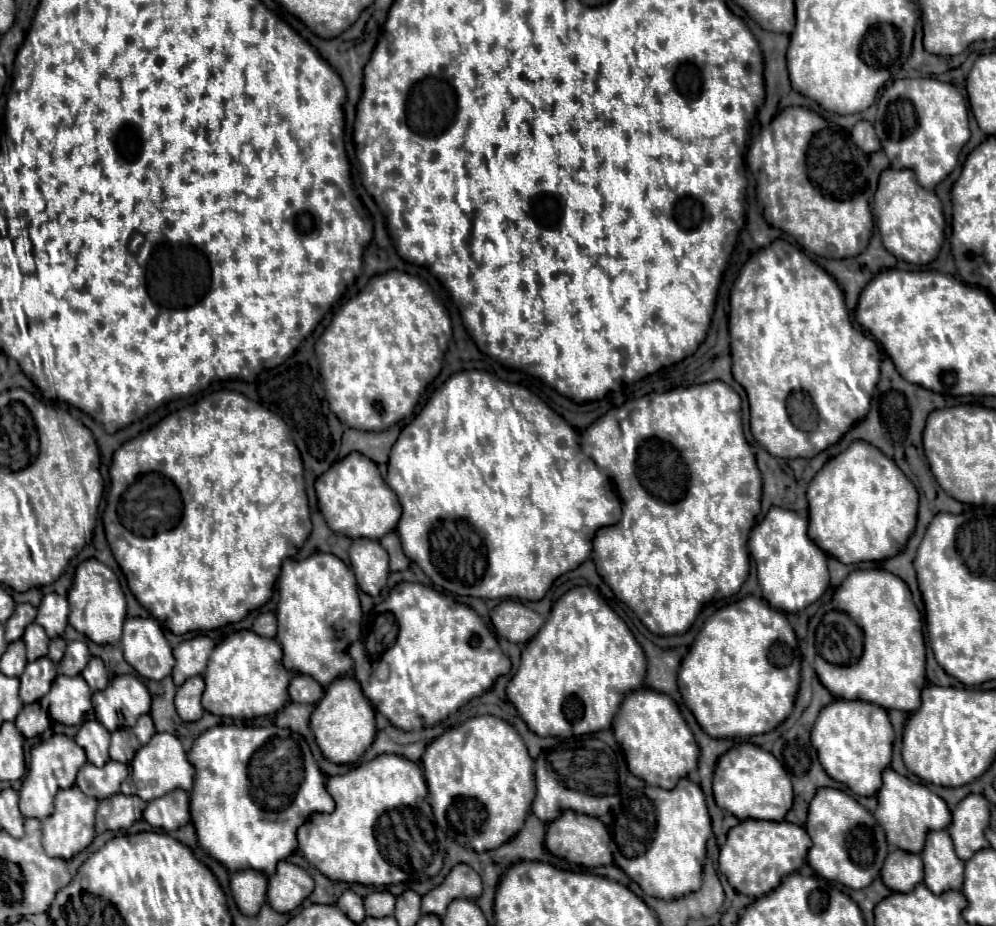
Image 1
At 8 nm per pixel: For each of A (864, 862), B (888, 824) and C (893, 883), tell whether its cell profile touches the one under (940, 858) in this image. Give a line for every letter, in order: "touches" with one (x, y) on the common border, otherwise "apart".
A: apart
B: touches (928, 833)
C: touches (922, 867)

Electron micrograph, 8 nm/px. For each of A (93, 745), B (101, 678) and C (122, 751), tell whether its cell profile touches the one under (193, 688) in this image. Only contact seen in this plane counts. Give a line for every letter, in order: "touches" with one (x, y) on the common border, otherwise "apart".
A: apart
B: apart
C: apart

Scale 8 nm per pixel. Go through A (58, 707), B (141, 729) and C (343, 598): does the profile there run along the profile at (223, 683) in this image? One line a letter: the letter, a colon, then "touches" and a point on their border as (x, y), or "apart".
A: apart
B: apart
C: touches (278, 643)

